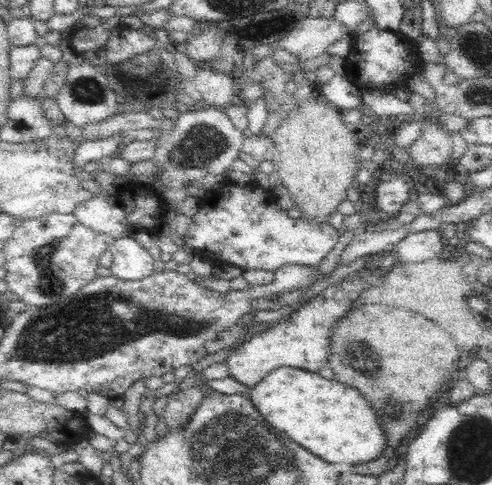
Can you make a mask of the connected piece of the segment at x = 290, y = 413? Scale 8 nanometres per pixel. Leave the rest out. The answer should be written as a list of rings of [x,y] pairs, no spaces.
[[[288,367],[277,369],[270,372],[256,388],[248,391],[253,405],[273,430],[286,435],[336,468],[348,469],[350,466],[363,465],[380,458],[385,451],[388,438],[385,431],[380,428],[374,410],[358,390],[333,379],[325,380],[314,372]]]

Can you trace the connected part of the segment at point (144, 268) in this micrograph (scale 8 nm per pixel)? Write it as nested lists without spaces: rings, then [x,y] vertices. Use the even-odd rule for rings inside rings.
[[[132,234],[114,239],[108,251],[114,256],[112,275],[120,280],[141,280],[154,272],[154,258],[133,238]]]

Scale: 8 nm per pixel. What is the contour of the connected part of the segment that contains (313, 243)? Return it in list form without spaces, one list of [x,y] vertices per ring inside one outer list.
[[[224,182],[215,187],[210,187],[205,189],[205,198],[202,200],[202,203],[199,203],[199,209],[197,213],[193,216],[192,222],[188,231],[186,233],[188,235],[188,239],[185,243],[186,249],[191,249],[194,255],[199,255],[204,259],[211,260],[215,266],[225,267],[225,268],[242,268],[246,269],[262,269],[269,271],[276,271],[278,268],[284,267],[286,264],[300,264],[304,266],[310,267],[318,267],[319,263],[327,256],[329,252],[331,252],[334,247],[337,245],[339,241],[340,234],[337,230],[332,228],[329,223],[312,223],[312,221],[304,221],[304,219],[290,217],[287,214],[287,211],[281,209],[277,206],[275,202],[274,195],[271,192],[267,192],[266,188],[262,188],[260,186],[245,186],[240,187],[239,185],[235,185],[232,182]]]

